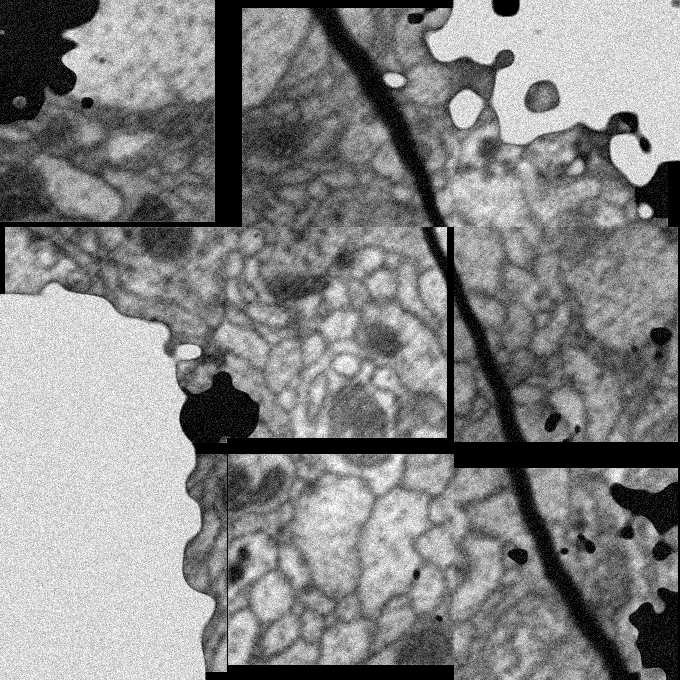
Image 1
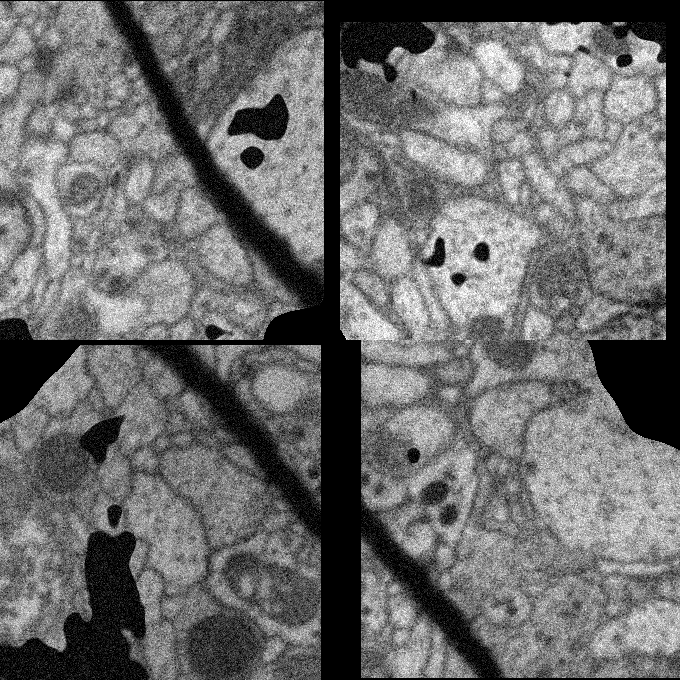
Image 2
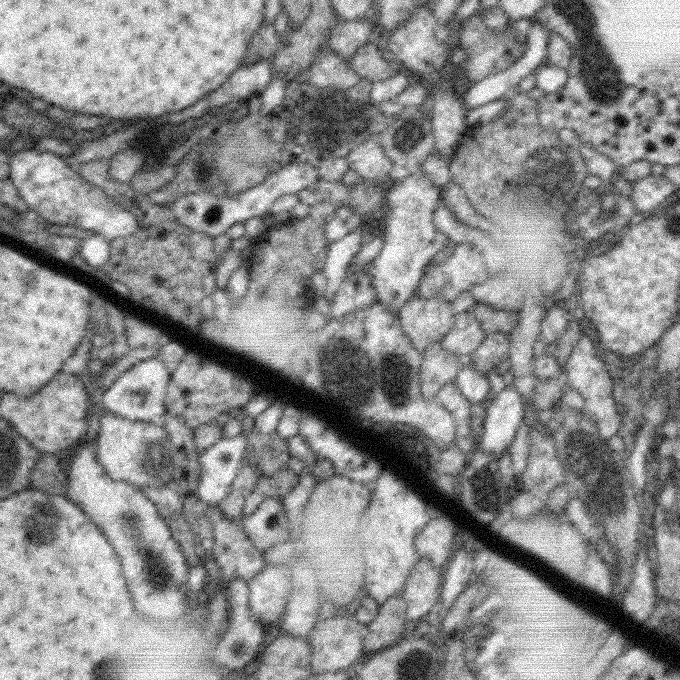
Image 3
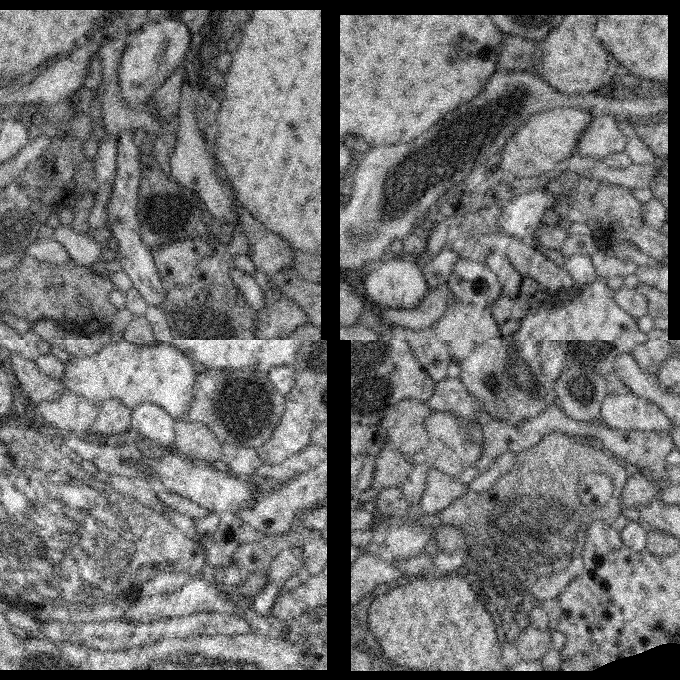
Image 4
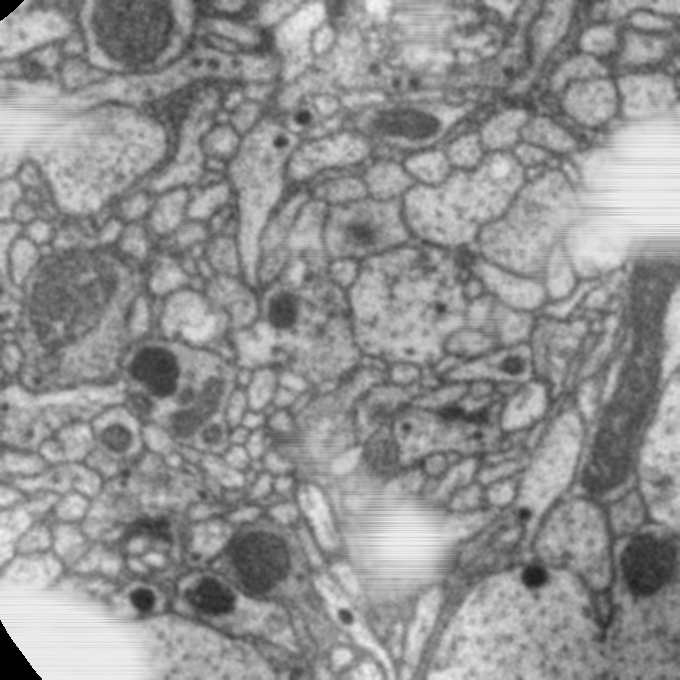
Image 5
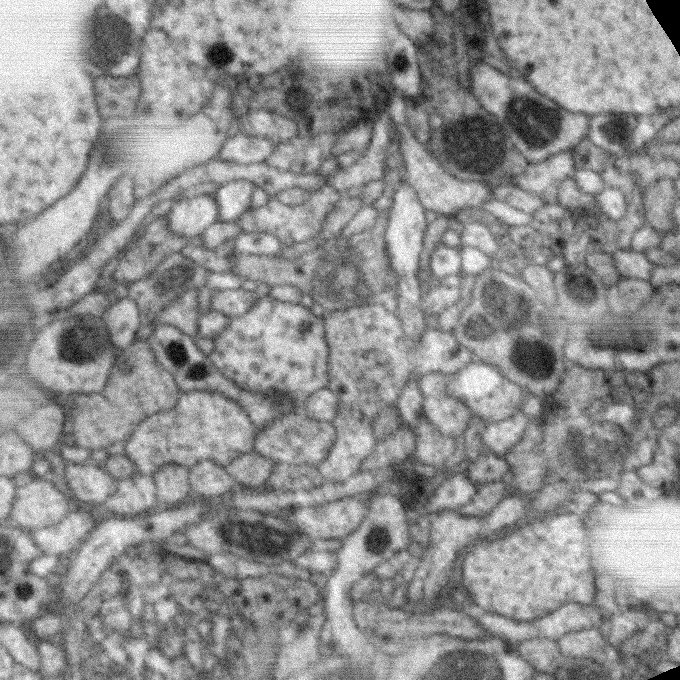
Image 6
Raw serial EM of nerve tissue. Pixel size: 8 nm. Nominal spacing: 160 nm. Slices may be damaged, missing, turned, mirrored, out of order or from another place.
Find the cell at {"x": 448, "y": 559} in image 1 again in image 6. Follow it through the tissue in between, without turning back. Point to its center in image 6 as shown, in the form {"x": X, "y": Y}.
{"x": 173, "y": 487}

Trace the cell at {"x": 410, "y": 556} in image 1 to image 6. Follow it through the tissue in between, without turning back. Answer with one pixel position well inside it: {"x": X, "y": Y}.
{"x": 204, "y": 425}

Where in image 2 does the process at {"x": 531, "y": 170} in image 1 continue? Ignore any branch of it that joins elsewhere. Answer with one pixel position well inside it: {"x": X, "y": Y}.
{"x": 598, "y": 310}

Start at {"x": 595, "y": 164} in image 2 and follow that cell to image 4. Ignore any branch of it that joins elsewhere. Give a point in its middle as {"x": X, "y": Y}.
{"x": 455, "y": 445}

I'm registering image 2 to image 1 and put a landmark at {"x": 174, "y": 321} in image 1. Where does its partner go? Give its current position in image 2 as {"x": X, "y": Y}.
{"x": 477, "y": 579}

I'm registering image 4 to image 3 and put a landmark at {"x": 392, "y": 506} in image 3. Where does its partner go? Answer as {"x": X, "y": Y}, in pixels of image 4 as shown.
{"x": 137, "y": 375}

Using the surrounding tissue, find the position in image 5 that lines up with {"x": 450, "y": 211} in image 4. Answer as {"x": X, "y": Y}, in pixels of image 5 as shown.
{"x": 600, "y": 333}

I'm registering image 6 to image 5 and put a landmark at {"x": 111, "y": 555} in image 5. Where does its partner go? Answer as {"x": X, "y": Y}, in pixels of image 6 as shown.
{"x": 615, "y": 187}

